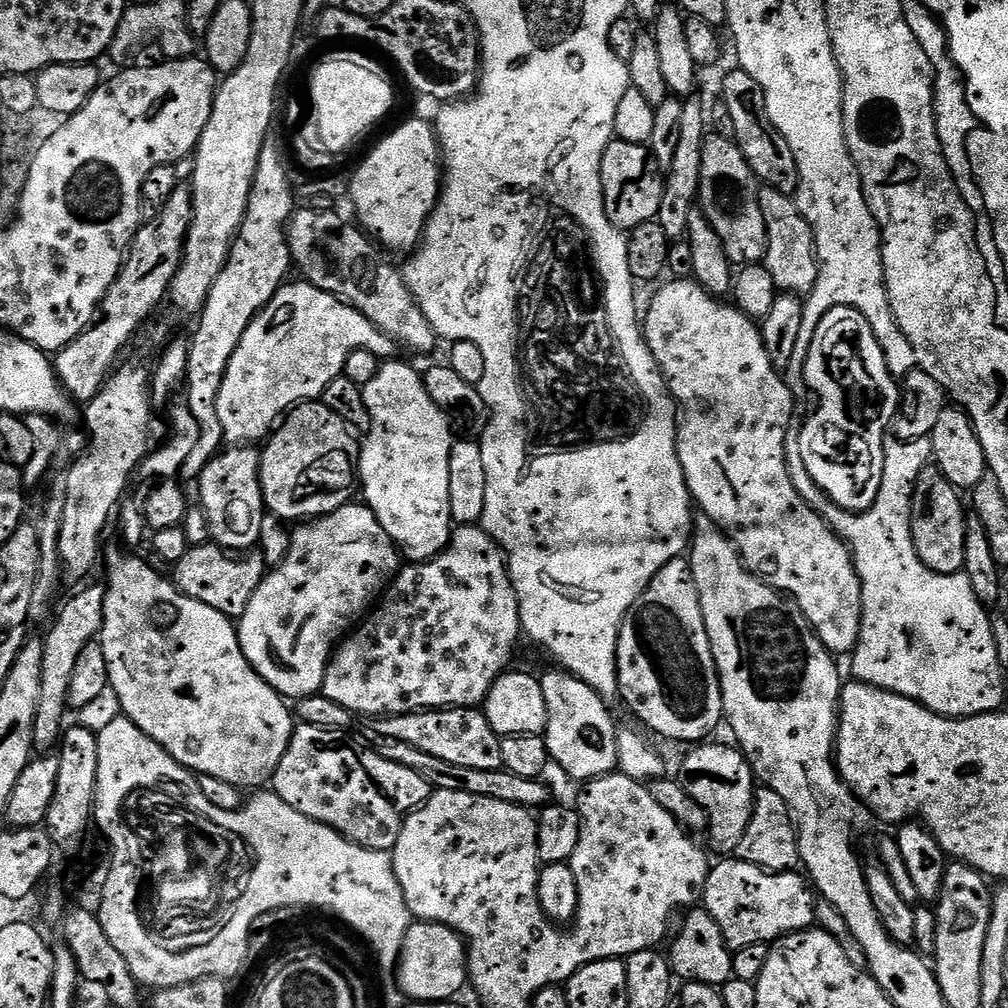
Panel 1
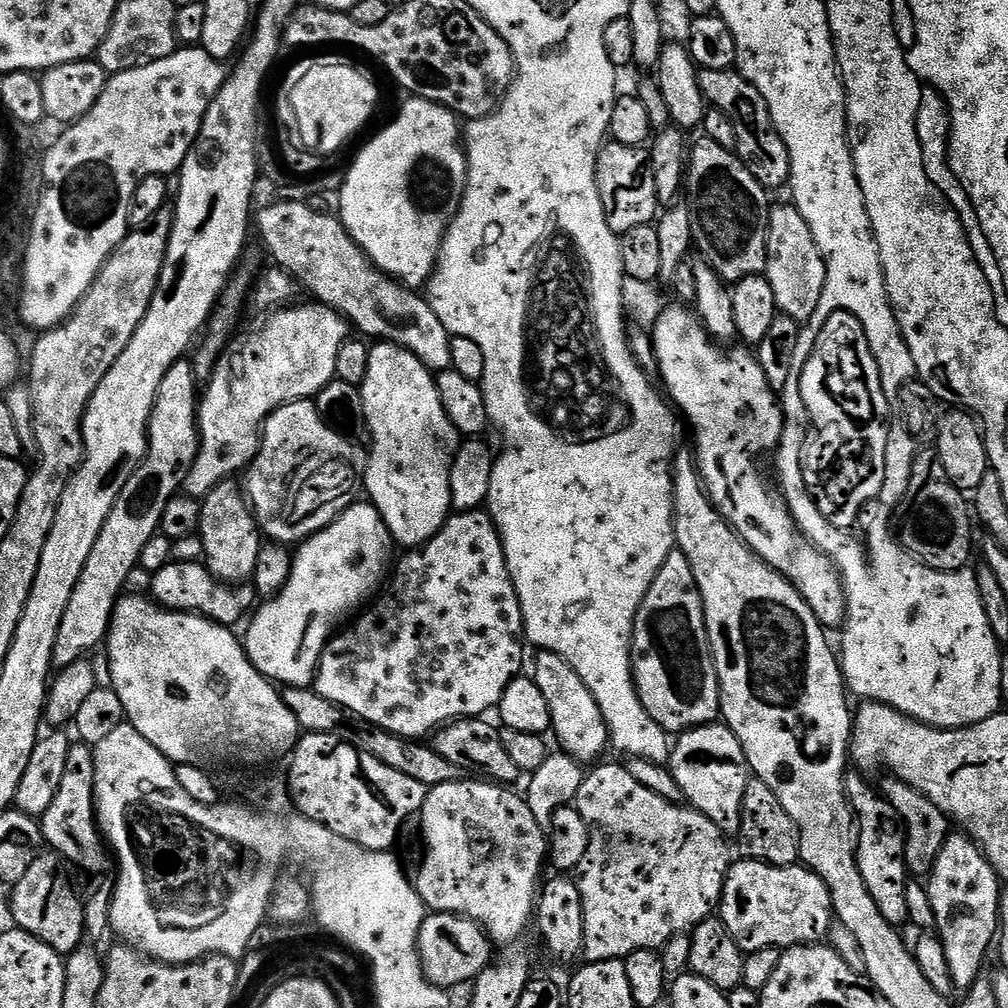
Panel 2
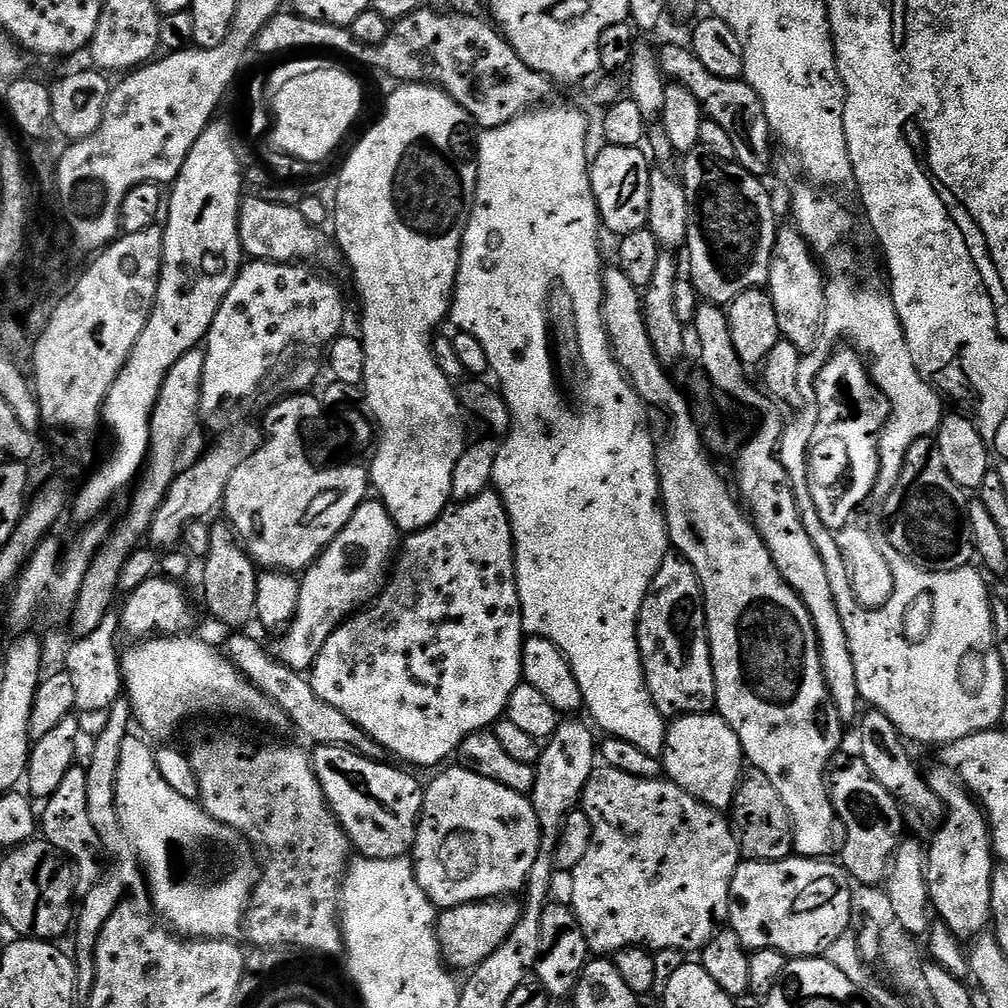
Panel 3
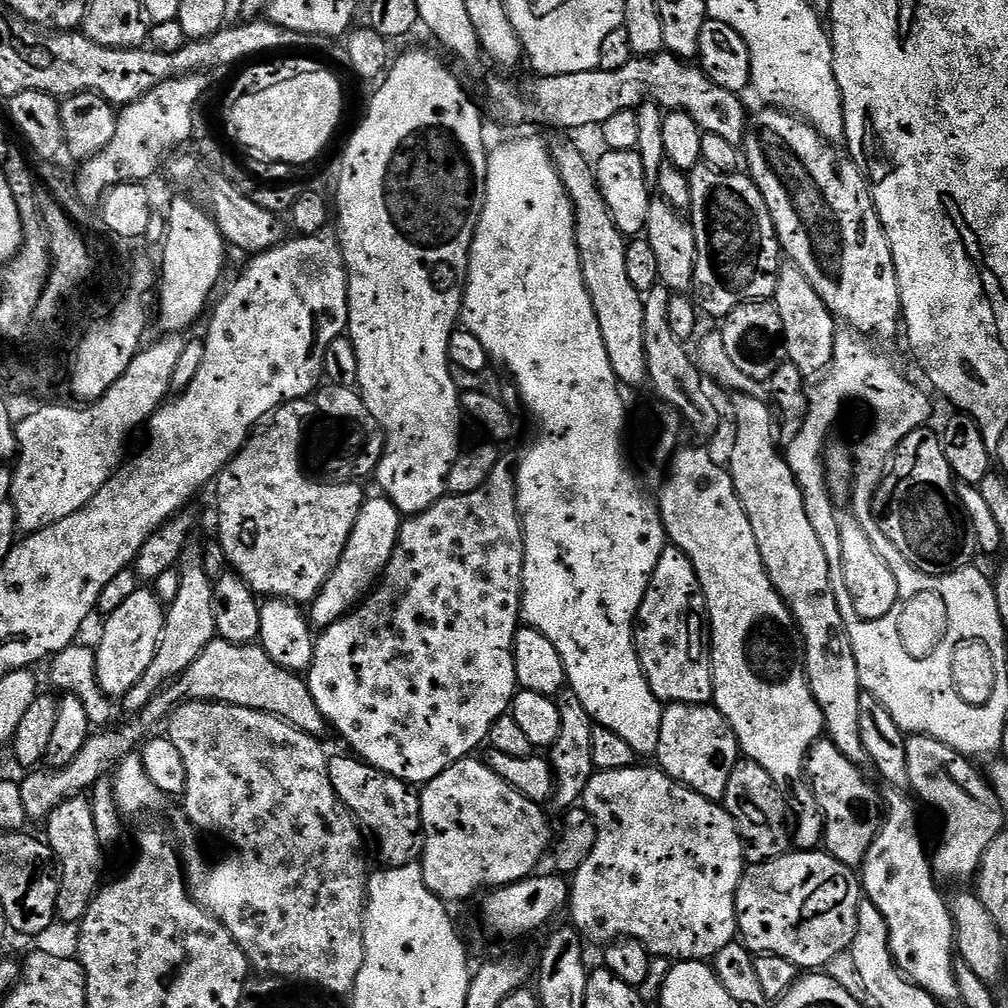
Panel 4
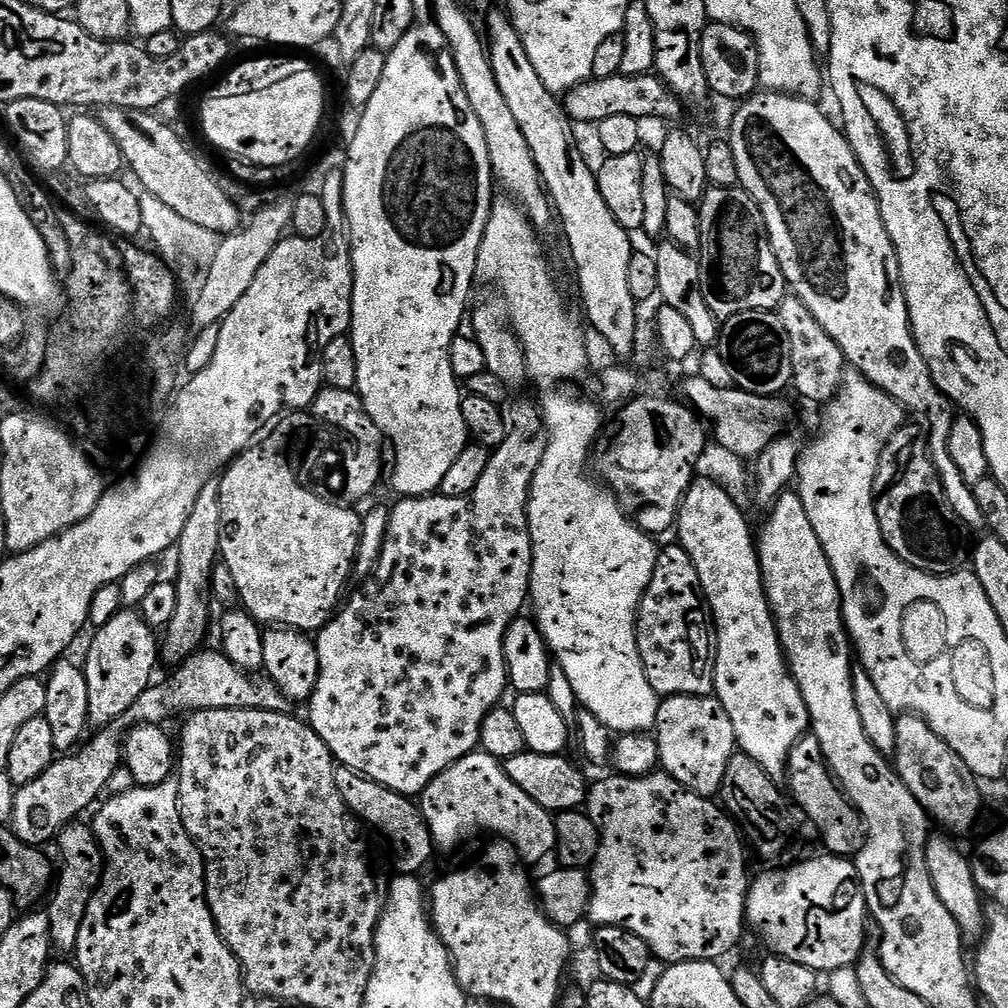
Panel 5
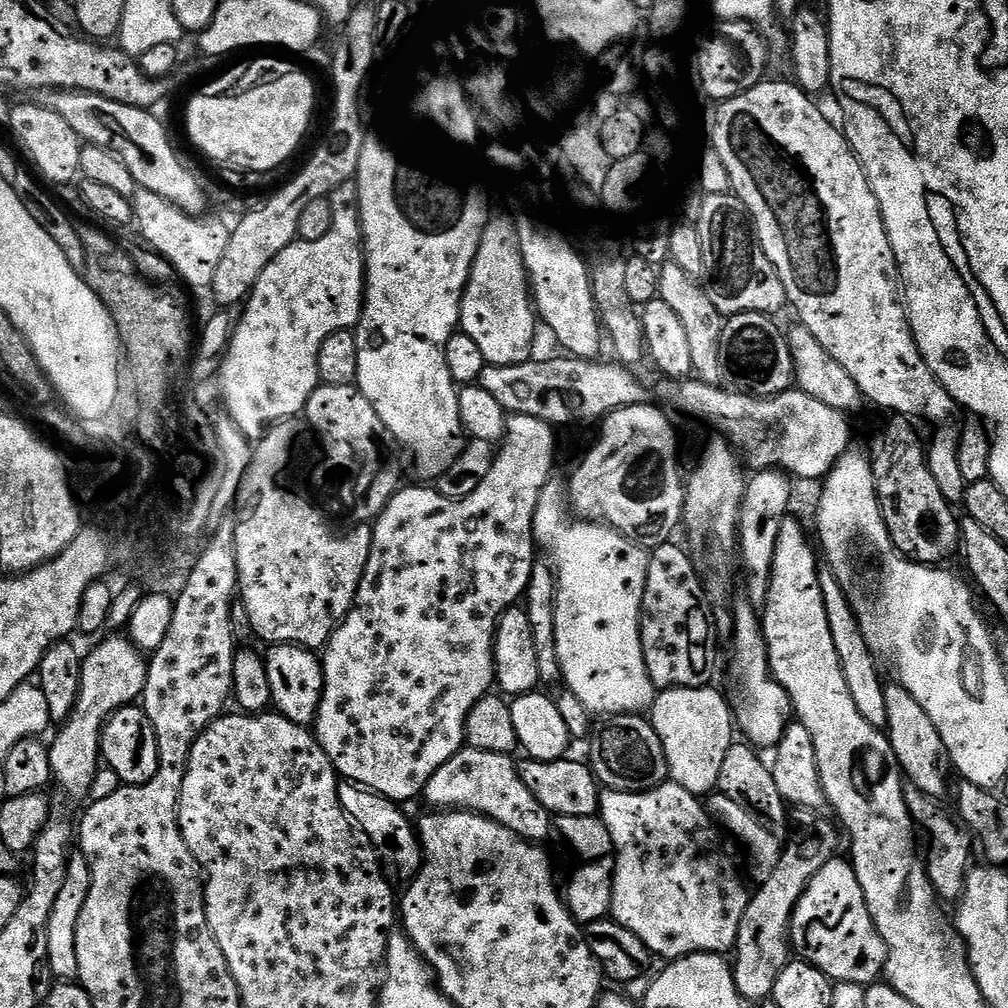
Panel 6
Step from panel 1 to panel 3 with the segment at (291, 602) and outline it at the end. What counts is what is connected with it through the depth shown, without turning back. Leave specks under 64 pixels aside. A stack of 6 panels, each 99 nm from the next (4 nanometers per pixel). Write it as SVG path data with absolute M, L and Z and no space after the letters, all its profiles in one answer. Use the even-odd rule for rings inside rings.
M372 498L365 500L338 538L334 538L327 550L303 573L296 614L281 635L285 636L274 648L276 659L295 672L307 673L316 663L322 646L326 646L326 638L330 638L349 616L363 609L366 602L375 601L384 591L397 552L396 523L383 504Z

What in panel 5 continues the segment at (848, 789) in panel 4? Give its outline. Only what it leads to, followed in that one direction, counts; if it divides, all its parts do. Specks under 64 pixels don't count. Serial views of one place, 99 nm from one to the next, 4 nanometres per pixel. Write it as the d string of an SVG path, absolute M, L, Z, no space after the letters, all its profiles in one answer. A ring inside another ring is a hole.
M804 735L790 750L786 769L787 780L789 788L787 791L795 807L797 809L800 807L812 819L813 826L820 831L820 836L824 839L825 846L828 847L825 849L833 856L855 857L864 844L866 835L864 817L844 795L836 782L836 777L828 769L828 764L824 761L822 754L822 746L816 736Z

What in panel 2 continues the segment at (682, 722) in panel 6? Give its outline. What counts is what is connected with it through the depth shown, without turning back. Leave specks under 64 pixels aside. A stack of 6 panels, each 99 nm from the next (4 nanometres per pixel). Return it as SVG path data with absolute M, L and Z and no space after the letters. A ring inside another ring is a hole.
M713 722L679 733L672 744L670 767L678 786L682 786L685 801L695 811L710 818L725 834L739 833L750 769L738 738L727 724Z

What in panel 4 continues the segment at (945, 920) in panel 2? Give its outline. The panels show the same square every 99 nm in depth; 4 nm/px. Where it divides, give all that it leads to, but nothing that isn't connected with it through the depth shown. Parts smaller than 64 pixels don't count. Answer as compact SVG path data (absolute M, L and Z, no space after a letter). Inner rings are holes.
M909 735L906 742L906 768L910 770L909 787L928 804L933 804L944 819L944 837L931 853L932 875L937 881L971 881L980 869L982 854L994 838L1005 831L1006 810L1001 806L987 779L980 777L973 761L958 750L929 736Z

